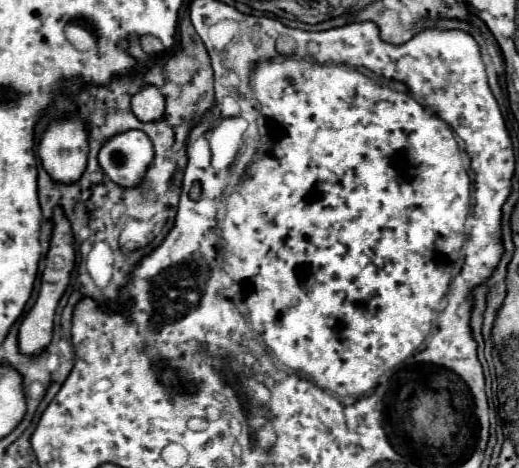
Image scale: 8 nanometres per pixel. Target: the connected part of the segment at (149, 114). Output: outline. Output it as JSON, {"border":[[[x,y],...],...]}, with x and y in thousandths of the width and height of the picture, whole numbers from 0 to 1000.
{"border":[[[276,188],[254,207],[252,235],[272,261],[303,261],[318,244],[318,205],[306,188]]]}

